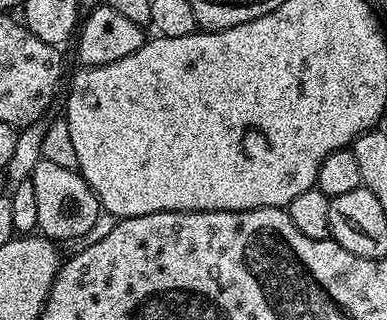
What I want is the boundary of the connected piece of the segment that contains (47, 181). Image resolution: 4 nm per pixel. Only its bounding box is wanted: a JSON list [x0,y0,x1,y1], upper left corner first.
[29,159,99,243]

